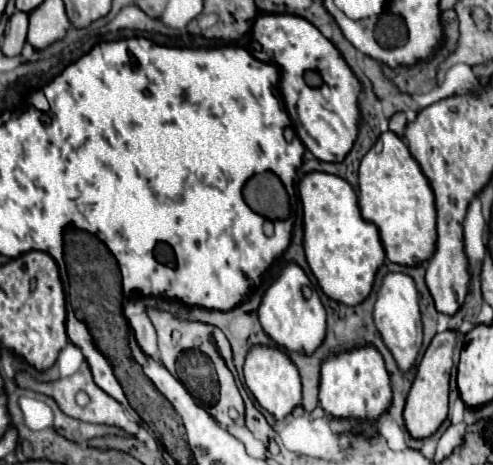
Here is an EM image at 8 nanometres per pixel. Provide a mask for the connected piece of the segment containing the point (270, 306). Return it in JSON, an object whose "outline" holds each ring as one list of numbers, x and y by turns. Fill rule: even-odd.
{"outline":[[290,262,286,264,280,274,274,278,274,282,266,288,262,294,262,302,258,308,260,324,264,332,280,346,286,350,302,350,304,346,320,346,326,334,326,310,318,298,318,294,312,294,310,300,304,300,302,296,302,286,310,286,310,280,306,272]]}

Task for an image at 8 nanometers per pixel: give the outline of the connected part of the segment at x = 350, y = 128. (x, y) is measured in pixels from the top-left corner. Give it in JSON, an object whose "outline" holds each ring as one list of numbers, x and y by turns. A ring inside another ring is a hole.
{"outline":[[258,14,252,24,252,46,250,54,262,62,270,62,280,70,280,86,284,90,284,106,292,120,294,132,304,142,304,146,324,162,342,162,350,152,356,134,358,134,358,104,356,98,360,94,360,82,354,72,342,62,342,54,334,48,334,44,320,34,316,26,308,20,294,14]]}

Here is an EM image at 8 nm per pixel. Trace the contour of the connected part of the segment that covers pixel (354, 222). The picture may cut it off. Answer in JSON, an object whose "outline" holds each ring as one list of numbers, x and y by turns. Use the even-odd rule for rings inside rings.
{"outline":[[308,172,298,190,304,210,304,252,312,274,328,298,346,306,360,304,372,290,376,270,386,260,378,228,362,218,354,188,340,176]]}

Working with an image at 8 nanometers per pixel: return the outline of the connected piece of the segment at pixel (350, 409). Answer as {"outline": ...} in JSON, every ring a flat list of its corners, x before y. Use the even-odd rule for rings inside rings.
{"outline":[[354,346,342,354,330,354,320,366,320,406,330,416,376,420,392,402,392,388,382,354,372,346]]}

